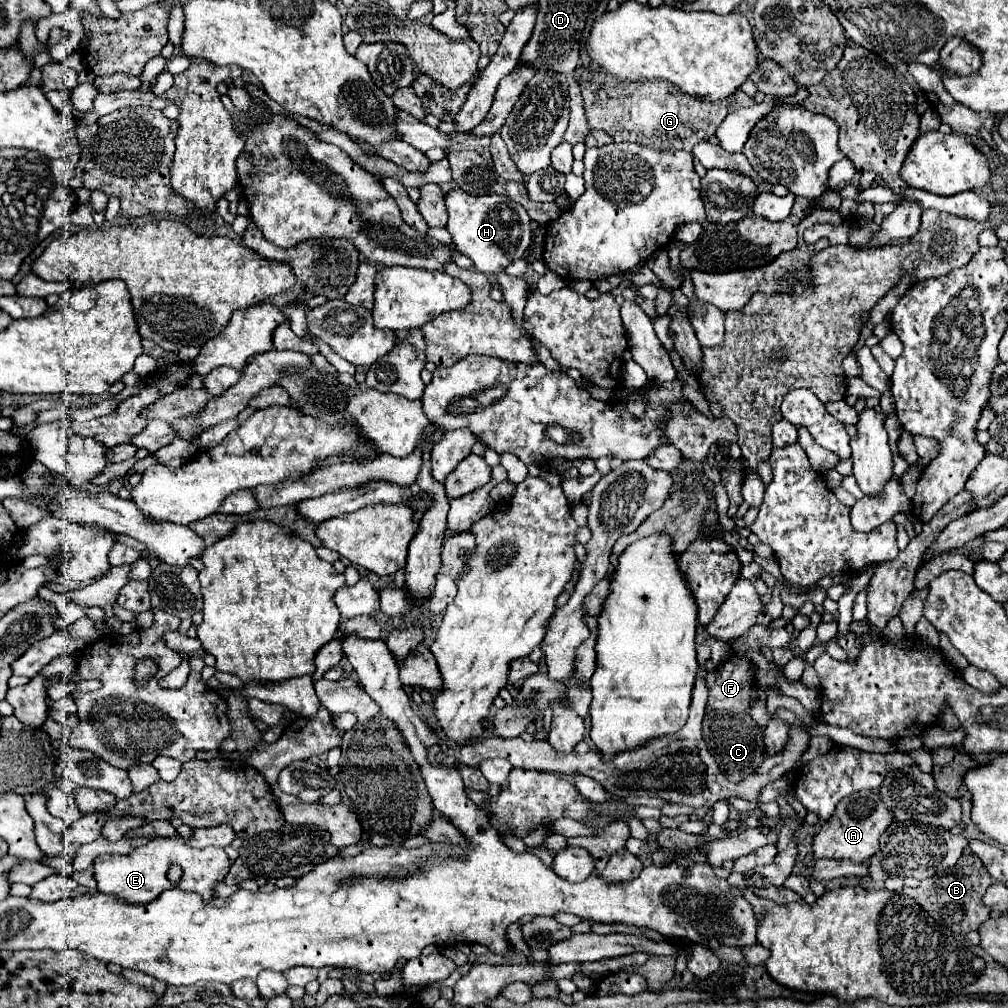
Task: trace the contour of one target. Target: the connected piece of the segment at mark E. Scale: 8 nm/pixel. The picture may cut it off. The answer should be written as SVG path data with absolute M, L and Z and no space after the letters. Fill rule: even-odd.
M177 835L177 837L167 837L167 839L153 839L143 847L137 847L135 851L127 855L101 855L95 859L93 869L95 869L95 881L97 889L105 895L119 897L131 905L145 905L155 901L163 891L177 887L183 891L199 893L203 901L209 901L215 897L215 885L223 881L231 867L231 861L227 853L219 847L209 847L209 849L195 849L187 845L187 841ZM177 863L183 869L183 875L177 883L173 883L167 873L169 867Z

